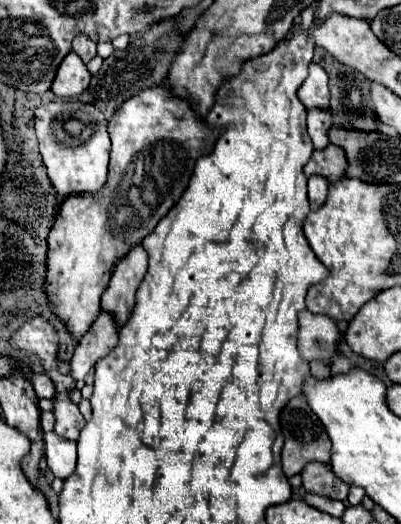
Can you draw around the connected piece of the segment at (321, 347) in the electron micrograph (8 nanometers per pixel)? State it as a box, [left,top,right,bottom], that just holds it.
[298,312,340,360]

